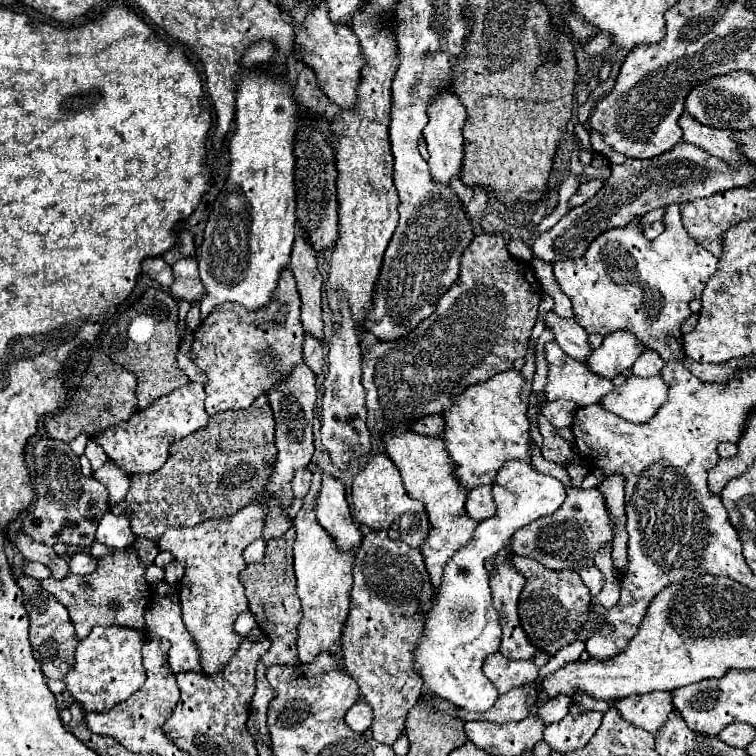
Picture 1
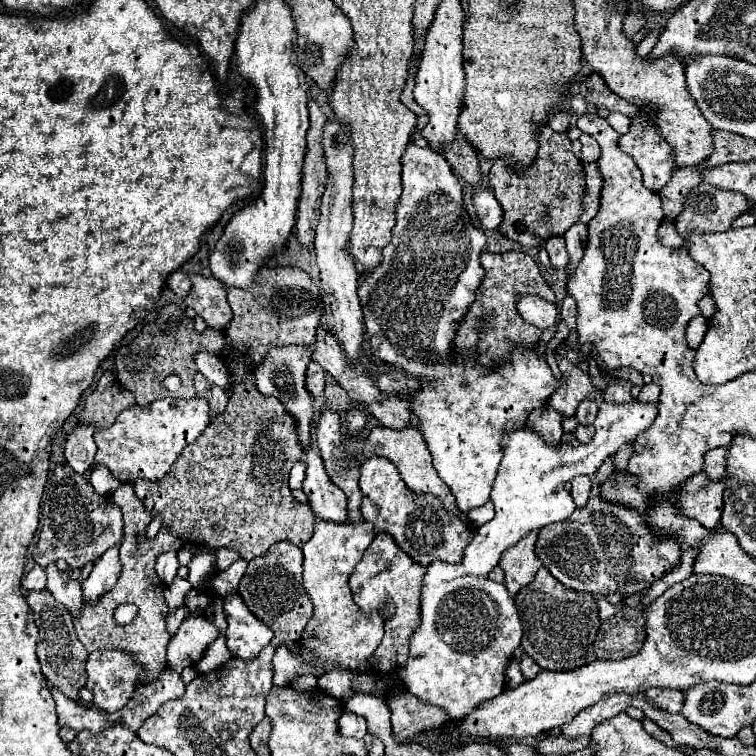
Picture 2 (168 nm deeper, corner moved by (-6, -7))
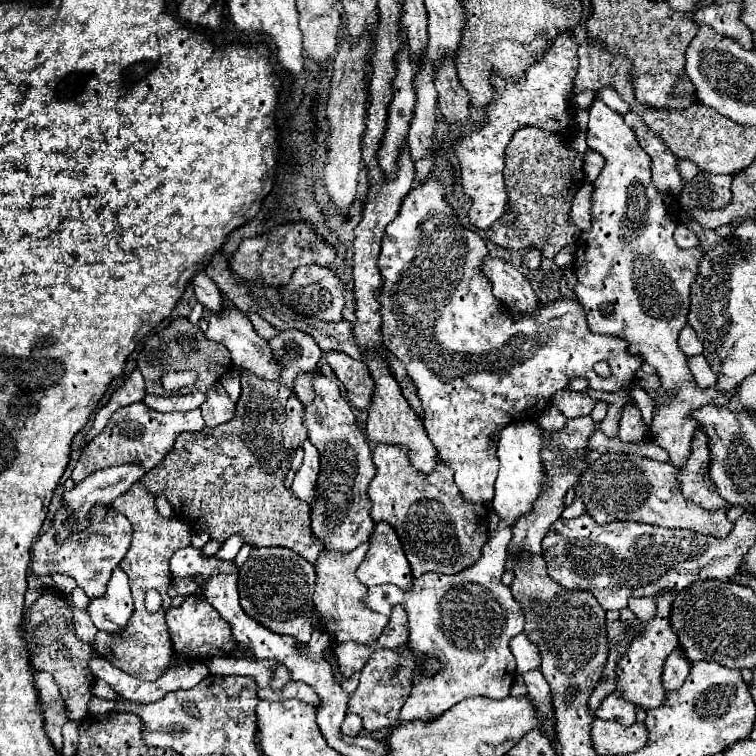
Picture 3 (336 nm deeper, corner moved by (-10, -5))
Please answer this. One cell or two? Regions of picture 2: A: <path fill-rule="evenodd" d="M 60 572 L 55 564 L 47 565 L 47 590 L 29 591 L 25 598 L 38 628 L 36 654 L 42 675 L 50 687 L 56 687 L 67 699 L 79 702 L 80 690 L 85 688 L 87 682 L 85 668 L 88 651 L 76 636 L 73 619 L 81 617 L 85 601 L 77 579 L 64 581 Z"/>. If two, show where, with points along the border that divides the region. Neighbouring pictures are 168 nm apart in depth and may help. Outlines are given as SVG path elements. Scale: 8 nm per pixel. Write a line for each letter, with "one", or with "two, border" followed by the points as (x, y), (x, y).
A: two, border (46, 590), (61, 604), (73, 618)

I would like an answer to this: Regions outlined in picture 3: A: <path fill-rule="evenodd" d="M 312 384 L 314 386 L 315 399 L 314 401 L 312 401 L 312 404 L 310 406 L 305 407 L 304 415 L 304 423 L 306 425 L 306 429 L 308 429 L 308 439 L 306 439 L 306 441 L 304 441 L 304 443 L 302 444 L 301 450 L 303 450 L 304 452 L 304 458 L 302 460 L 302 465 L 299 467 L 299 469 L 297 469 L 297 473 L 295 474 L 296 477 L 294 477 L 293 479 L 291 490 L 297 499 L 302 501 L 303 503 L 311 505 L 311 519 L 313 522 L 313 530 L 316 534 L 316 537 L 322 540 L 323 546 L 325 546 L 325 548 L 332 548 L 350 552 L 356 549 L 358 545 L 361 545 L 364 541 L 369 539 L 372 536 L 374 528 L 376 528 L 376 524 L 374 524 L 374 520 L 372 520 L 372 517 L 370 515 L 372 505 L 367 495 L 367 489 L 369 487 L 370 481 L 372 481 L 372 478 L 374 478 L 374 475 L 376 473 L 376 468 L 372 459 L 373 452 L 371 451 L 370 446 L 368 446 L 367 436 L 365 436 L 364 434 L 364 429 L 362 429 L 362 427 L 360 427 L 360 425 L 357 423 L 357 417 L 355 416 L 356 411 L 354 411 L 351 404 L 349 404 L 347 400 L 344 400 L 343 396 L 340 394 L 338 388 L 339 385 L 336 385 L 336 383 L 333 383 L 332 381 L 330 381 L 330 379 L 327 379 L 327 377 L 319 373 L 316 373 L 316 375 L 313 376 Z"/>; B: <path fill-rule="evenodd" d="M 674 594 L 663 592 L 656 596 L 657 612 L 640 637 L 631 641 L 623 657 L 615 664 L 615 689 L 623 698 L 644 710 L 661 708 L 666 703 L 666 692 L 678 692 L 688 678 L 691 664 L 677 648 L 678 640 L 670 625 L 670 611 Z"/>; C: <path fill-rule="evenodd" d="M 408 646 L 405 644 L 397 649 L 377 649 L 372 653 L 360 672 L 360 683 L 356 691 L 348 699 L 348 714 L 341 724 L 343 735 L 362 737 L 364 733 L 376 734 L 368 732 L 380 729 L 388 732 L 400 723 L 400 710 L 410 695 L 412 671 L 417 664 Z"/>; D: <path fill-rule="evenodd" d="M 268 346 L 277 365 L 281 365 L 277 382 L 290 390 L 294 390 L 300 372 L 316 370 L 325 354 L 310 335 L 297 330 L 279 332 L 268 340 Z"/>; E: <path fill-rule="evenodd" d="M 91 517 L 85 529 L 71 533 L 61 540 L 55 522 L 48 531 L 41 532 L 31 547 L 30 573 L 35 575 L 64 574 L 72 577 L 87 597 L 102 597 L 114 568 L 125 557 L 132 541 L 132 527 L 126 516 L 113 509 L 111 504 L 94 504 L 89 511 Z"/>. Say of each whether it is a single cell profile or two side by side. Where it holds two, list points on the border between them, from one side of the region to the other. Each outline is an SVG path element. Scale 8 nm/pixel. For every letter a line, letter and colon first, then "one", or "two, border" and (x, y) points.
A: two, border (308, 438), (319, 456), (318, 474), (314, 489), (316, 500), (311, 505)
B: two, border (677, 648), (665, 659), (661, 669), (661, 685), (666, 691)
C: two, border (348, 714), (355, 713), (361, 719), (364, 732)
D: one
E: one

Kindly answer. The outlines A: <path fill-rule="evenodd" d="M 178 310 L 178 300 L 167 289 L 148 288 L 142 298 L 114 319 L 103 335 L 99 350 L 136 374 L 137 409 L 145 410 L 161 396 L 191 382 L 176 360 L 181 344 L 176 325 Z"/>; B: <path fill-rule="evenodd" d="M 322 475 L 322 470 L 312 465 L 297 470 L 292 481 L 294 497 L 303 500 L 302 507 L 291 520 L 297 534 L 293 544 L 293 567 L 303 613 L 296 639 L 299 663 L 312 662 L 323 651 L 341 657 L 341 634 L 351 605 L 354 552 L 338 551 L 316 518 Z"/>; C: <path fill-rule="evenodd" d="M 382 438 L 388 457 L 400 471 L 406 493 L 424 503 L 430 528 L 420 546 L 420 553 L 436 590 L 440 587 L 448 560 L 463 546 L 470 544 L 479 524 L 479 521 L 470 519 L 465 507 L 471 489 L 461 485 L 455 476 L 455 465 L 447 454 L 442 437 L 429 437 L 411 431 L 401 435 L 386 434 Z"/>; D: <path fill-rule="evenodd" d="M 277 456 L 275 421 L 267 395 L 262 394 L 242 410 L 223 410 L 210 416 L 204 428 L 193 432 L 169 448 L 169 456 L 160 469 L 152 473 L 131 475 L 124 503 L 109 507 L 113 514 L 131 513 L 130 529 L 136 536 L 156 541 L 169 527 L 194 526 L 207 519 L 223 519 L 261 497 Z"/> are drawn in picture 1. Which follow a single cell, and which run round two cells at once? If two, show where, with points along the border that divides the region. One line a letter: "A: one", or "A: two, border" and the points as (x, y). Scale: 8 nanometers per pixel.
A: one
B: two, border (311, 468), (310, 484), (303, 497), (303, 501)
C: one
D: one

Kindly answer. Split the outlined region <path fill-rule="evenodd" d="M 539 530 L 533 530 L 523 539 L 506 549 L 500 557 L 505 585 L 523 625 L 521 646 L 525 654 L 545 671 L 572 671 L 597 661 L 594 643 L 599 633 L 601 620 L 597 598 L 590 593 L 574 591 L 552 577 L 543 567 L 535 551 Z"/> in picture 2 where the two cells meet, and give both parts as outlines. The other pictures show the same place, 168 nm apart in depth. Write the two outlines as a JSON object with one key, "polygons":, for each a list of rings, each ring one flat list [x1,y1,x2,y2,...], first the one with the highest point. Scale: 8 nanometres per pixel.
{"polygons":[[[533,530,520,539,518,544,506,549,500,557,499,566,505,574,503,585,513,598,522,587,534,581,536,572,543,567,542,560,535,551,538,535,539,530]],[[541,567,534,581,518,591,514,603,523,625,523,651,534,659,541,670,572,671,599,659,594,653,601,624,595,595,568,589,552,577,549,569]]]}

